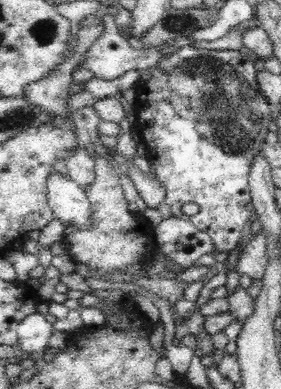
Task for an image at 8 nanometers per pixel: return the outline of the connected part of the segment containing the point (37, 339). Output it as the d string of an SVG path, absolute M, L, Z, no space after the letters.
M30 313L18 325L16 348L20 348L24 356L45 350L53 331L52 324L46 321L44 314Z

